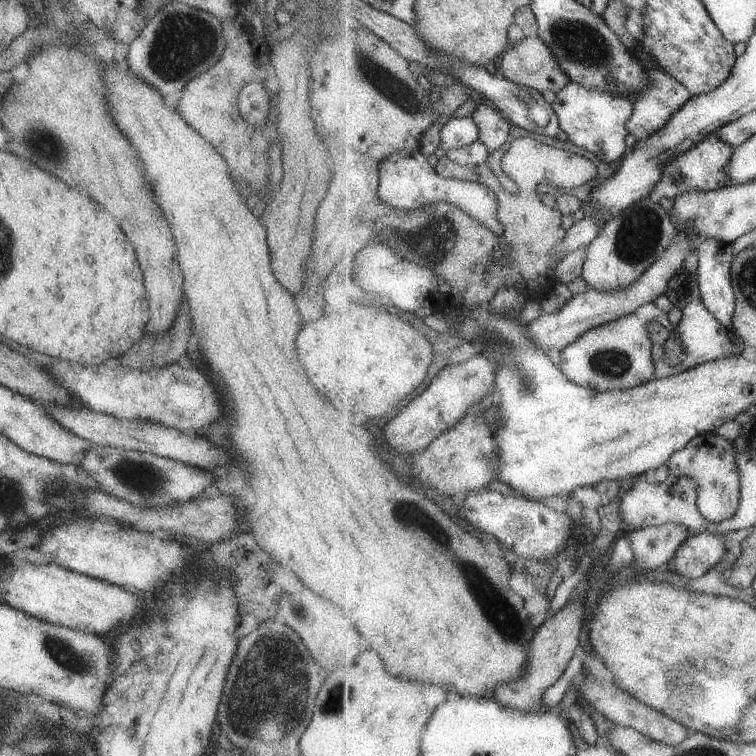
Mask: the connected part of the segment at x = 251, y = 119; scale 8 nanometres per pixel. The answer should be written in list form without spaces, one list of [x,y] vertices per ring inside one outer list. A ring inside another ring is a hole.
[[[250,82],[242,87],[239,94],[239,110],[248,124],[260,124],[270,111],[270,92],[260,82]]]

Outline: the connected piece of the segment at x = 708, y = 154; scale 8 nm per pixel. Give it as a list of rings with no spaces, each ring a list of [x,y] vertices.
[[[718,131],[708,136],[697,147],[694,147],[685,155],[678,156],[668,168],[666,176],[658,184],[652,198],[656,201],[662,198],[676,198],[692,190],[704,190],[704,192],[716,191],[729,185],[728,166],[736,154],[736,149],[728,142],[720,138]]]

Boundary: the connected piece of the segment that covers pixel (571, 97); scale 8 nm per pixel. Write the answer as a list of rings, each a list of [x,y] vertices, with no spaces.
[[[572,82],[557,94],[553,106],[558,112],[563,131],[574,144],[597,154],[609,163],[625,158],[624,154],[628,150],[626,138],[631,134],[628,121],[635,113],[635,102],[632,98],[612,94],[602,88],[588,90],[586,86]]]

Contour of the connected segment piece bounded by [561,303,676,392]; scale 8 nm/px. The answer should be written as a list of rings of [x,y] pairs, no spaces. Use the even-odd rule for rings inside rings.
[[[653,303],[646,304],[624,318],[586,332],[580,340],[576,340],[562,351],[561,367],[576,384],[592,387],[600,392],[630,390],[649,383],[657,375],[654,339],[650,332],[650,324],[654,322],[676,330],[670,322],[668,312],[657,308]]]

